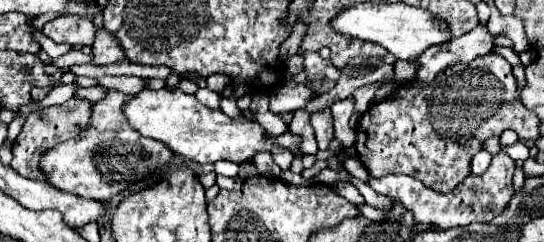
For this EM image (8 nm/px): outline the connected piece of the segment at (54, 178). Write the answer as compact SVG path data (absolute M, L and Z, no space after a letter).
M110 91L102 101L94 103L92 123L80 137L52 147L42 157L40 167L48 175L48 183L86 199L108 201L130 185L142 181L150 171L168 167L174 161L174 153L162 141L142 137L126 123L126 117L122 115L122 101L126 97L130 95Z

